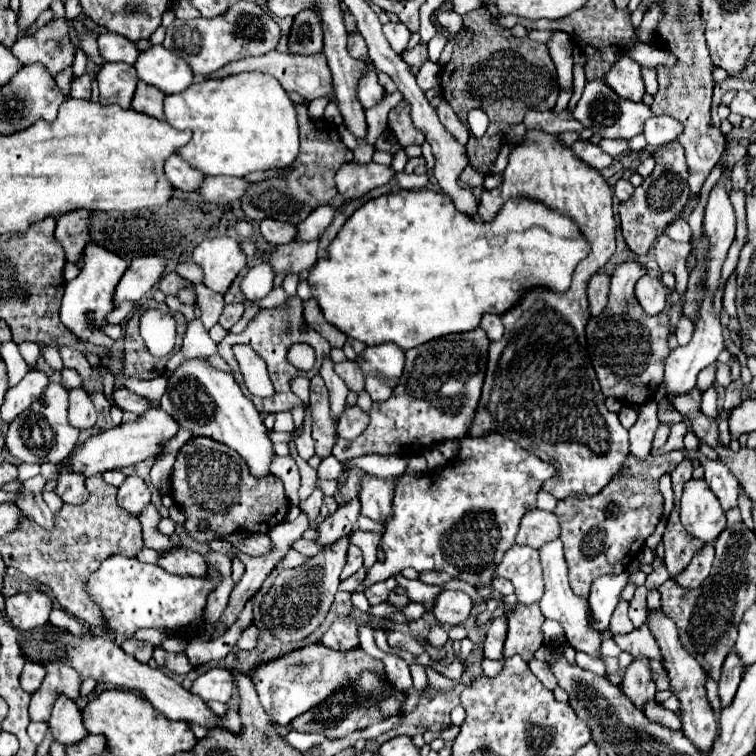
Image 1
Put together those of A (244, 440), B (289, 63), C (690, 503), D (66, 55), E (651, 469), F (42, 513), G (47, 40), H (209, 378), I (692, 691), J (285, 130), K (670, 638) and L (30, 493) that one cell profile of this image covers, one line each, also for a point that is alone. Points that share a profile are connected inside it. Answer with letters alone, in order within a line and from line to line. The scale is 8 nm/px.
A H
B
C
D G
E
F L
I K
J

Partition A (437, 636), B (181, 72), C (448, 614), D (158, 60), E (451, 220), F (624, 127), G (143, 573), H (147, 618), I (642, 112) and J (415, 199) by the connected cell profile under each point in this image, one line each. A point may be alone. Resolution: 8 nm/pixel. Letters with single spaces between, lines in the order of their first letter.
A
B D
C
E J
F I
G H

